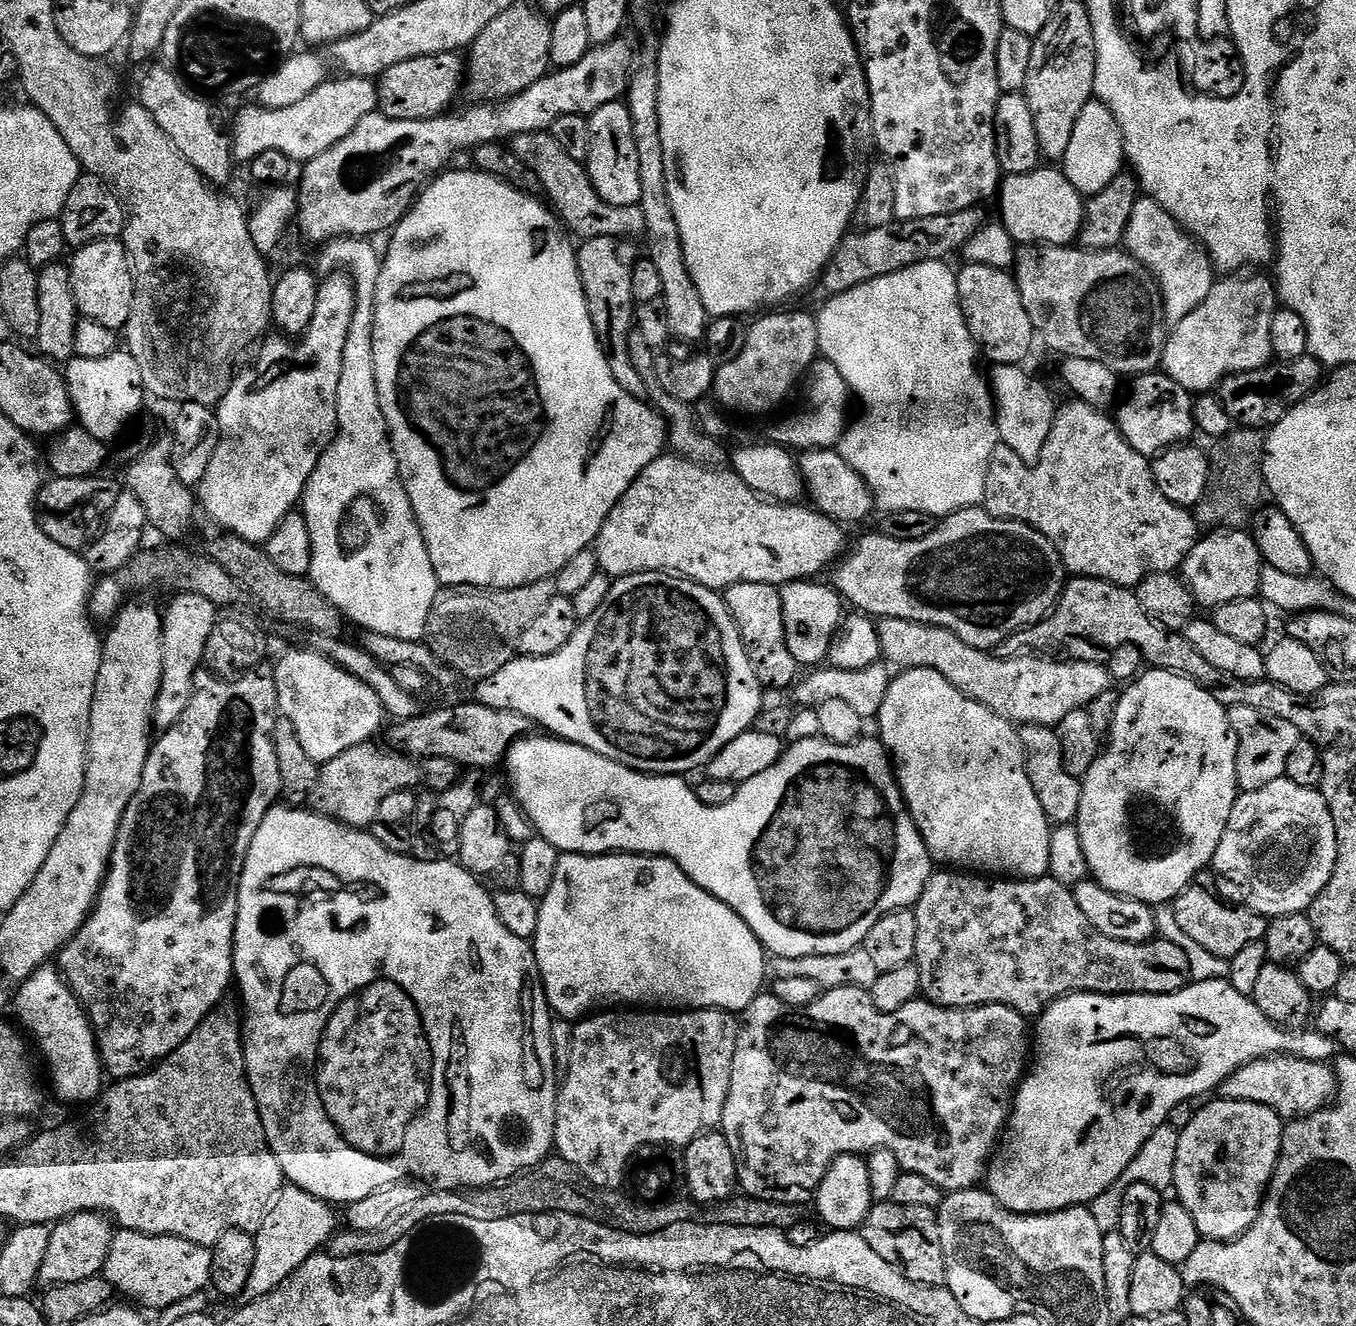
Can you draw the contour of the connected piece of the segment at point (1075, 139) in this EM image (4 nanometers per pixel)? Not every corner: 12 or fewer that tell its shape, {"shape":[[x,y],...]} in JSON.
{"shape":[[1105,104],[1078,114],[1062,161],[1087,198],[1125,167],[1122,130]]}

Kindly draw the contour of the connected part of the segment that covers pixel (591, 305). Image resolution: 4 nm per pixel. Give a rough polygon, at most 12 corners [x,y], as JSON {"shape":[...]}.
{"shape":[[583,241],[576,254],[596,335],[634,304],[635,243]]}

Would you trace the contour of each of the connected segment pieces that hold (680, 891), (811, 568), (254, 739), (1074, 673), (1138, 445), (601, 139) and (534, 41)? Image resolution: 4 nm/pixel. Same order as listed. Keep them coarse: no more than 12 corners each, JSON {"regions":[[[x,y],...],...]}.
{"regions":[[[561,855],[549,1009],[718,1008],[766,949],[667,856]],[[661,454],[596,535],[613,578],[713,590],[819,577],[815,507]],[[197,672],[59,953],[116,1080],[233,987],[276,678]],[[877,623],[883,659],[929,668],[1017,726],[1113,691],[1107,663],[997,656],[950,630]],[[1140,374],[1114,419],[1155,458],[1193,439],[1193,393]],[[627,103],[590,122],[586,161],[610,206],[642,198],[638,146]],[[517,2],[467,53],[469,101],[548,75],[552,20]]]}

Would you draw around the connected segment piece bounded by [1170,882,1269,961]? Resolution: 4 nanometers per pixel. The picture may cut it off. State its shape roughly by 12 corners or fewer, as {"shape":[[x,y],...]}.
{"shape":[[1193,882],[1170,904],[1202,950],[1231,961],[1268,935],[1259,912]]}

